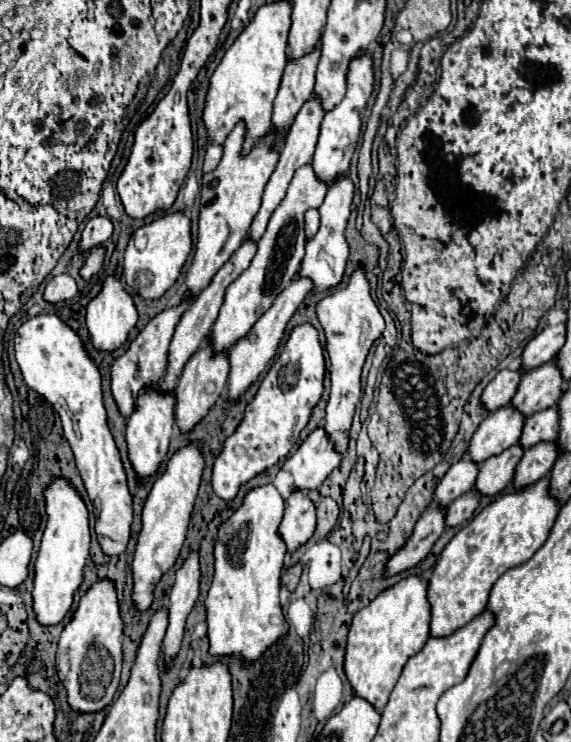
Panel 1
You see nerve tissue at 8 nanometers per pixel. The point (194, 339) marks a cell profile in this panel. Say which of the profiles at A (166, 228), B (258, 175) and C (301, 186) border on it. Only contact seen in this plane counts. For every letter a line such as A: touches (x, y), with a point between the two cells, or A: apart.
A: apart
B: touches (221, 266)
C: touches (229, 285)

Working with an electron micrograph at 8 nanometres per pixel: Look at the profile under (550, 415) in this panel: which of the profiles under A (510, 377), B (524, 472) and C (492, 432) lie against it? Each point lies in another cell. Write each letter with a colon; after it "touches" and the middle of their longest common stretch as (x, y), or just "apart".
A: apart
B: touches (539, 443)
C: touches (522, 430)

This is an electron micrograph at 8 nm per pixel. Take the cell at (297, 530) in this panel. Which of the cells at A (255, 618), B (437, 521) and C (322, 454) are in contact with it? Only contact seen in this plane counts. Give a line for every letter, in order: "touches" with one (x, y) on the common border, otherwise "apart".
A: touches (279, 532)
B: apart
C: touches (300, 490)

